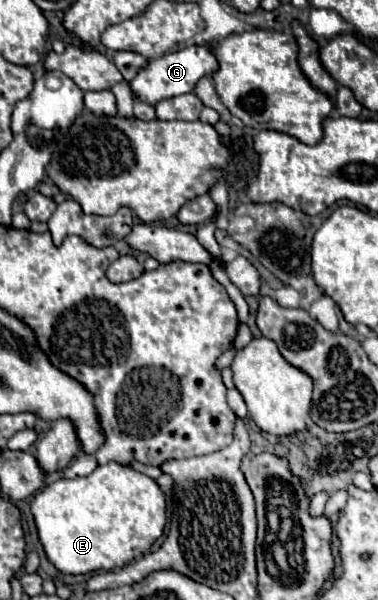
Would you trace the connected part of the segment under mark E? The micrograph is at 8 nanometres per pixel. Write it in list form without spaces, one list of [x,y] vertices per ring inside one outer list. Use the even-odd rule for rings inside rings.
[[[109,462],[85,478],[61,478],[47,484],[35,494],[31,512],[51,564],[63,574],[87,574],[115,570],[147,554],[163,534],[167,500],[153,478]]]

